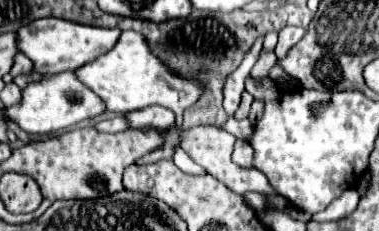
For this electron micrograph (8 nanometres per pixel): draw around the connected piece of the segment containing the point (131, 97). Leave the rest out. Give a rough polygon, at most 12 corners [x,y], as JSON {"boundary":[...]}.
{"boundary":[[145,36],[117,48],[77,76],[123,112],[159,104],[181,120],[203,82],[175,74]]}

